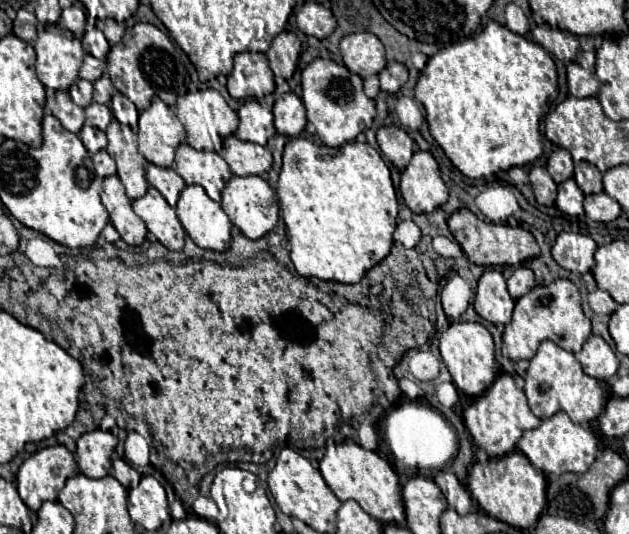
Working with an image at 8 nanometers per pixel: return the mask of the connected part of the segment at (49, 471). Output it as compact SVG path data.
M62 444L48 446L48 448L38 450L36 454L32 454L28 460L24 460L24 464L20 466L18 476L16 476L16 488L18 488L24 504L30 510L38 510L42 506L42 502L46 502L46 500L54 502L58 498L58 492L64 488L64 482L70 476L76 476L78 472L80 472L78 464L74 460L72 452L66 450L66 446L62 446Z

